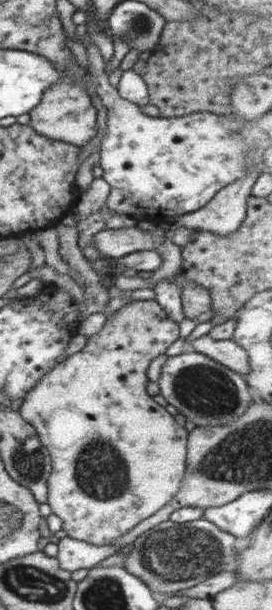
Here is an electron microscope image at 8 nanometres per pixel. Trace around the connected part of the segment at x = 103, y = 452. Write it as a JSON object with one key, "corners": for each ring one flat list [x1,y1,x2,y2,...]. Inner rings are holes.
{"corners":[[133,300,125,304,116,312,107,315,107,319,102,329,91,336,87,336,86,344,79,352,57,362,41,381,27,393,16,408,21,418,27,421,39,434,42,445,49,451,52,460,52,472,49,474,46,484,48,485,47,501,53,514,57,515,63,522,62,531,66,536,79,541,86,541,93,545,113,544,133,527,140,525,145,519,157,513,177,492,181,486,182,479,186,470,186,457,188,454,188,432,187,429,175,420,165,408,159,406,153,397,147,394,148,367,149,364,180,337,180,327,176,321,169,319,166,311,156,300]]}

